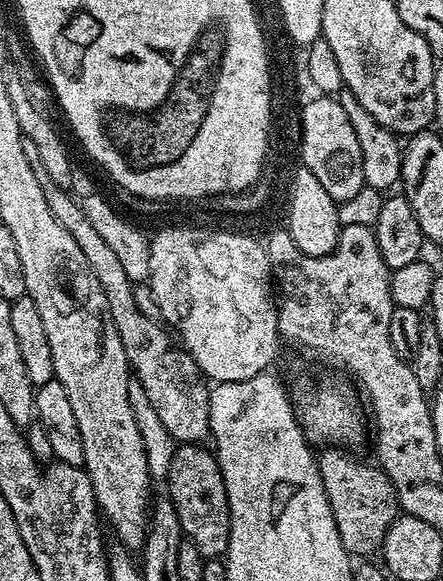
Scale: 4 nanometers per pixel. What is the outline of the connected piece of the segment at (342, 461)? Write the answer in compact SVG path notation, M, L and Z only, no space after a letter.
M338 446L324 447L317 459L321 482L333 510L333 522L337 522L337 534L341 534L347 555L352 558L374 557L371 555L382 549L389 526L401 512L393 482L389 482L382 468L374 463L366 464Z

